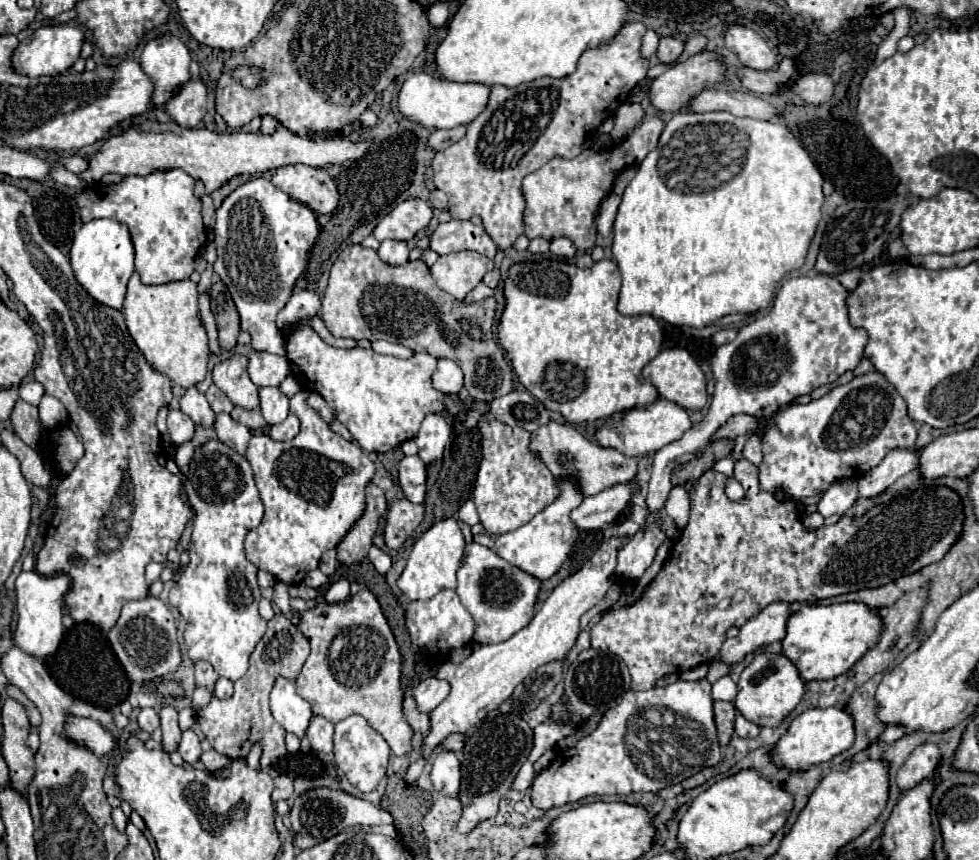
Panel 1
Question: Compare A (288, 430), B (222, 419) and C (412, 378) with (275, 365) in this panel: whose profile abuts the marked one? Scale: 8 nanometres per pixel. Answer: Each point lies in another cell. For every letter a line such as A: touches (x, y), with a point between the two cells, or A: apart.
A: apart
B: apart
C: touches (289, 363)

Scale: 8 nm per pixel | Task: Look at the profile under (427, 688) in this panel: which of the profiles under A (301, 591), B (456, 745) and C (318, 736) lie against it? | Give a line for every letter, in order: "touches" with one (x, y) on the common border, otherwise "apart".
A: apart
B: apart
C: apart

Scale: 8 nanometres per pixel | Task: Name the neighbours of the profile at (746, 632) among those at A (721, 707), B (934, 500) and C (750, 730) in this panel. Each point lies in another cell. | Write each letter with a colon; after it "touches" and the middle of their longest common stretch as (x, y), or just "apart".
A: apart
B: touches (763, 609)
C: apart

